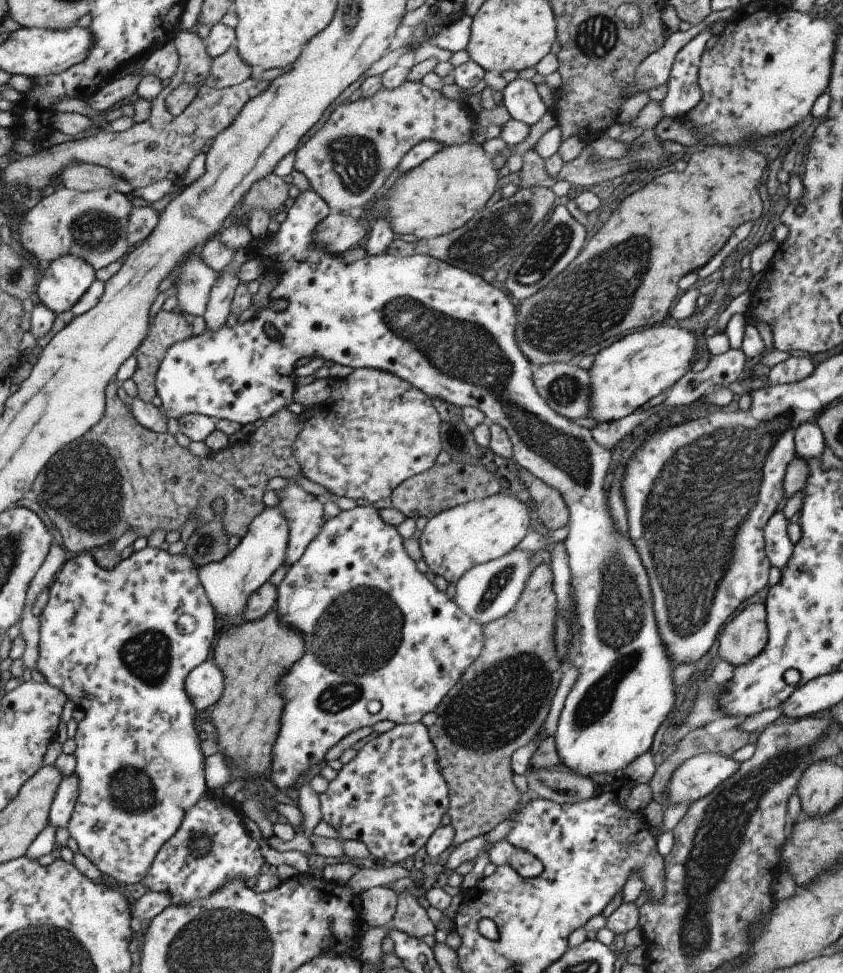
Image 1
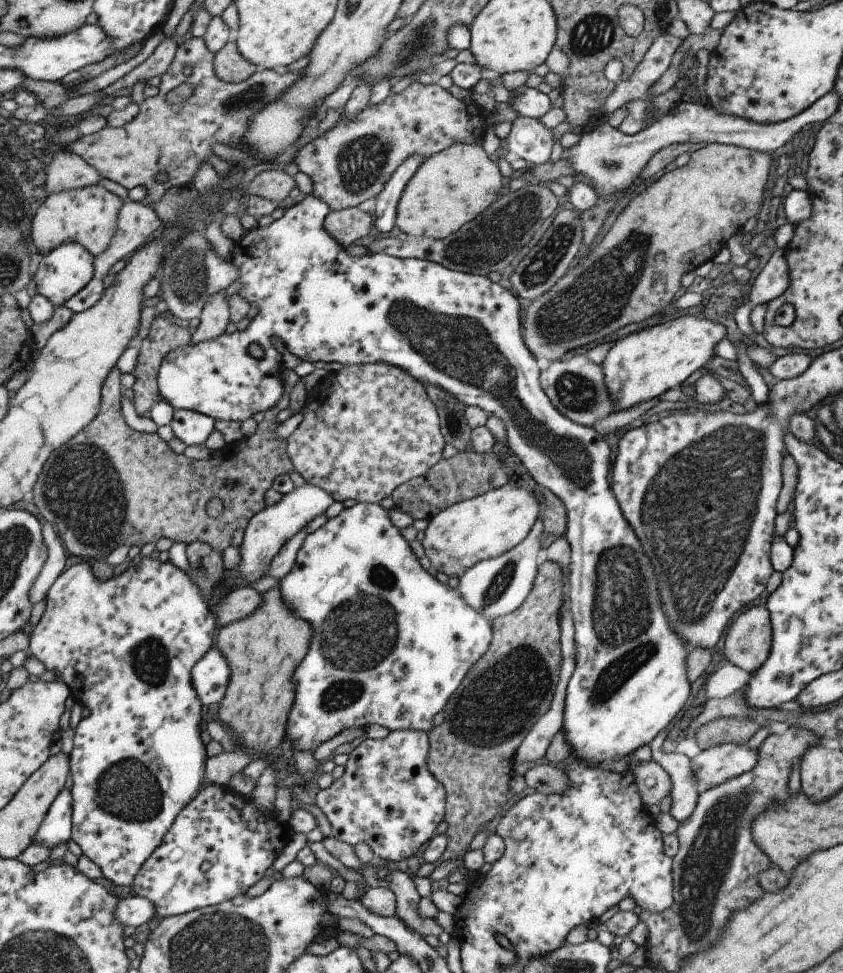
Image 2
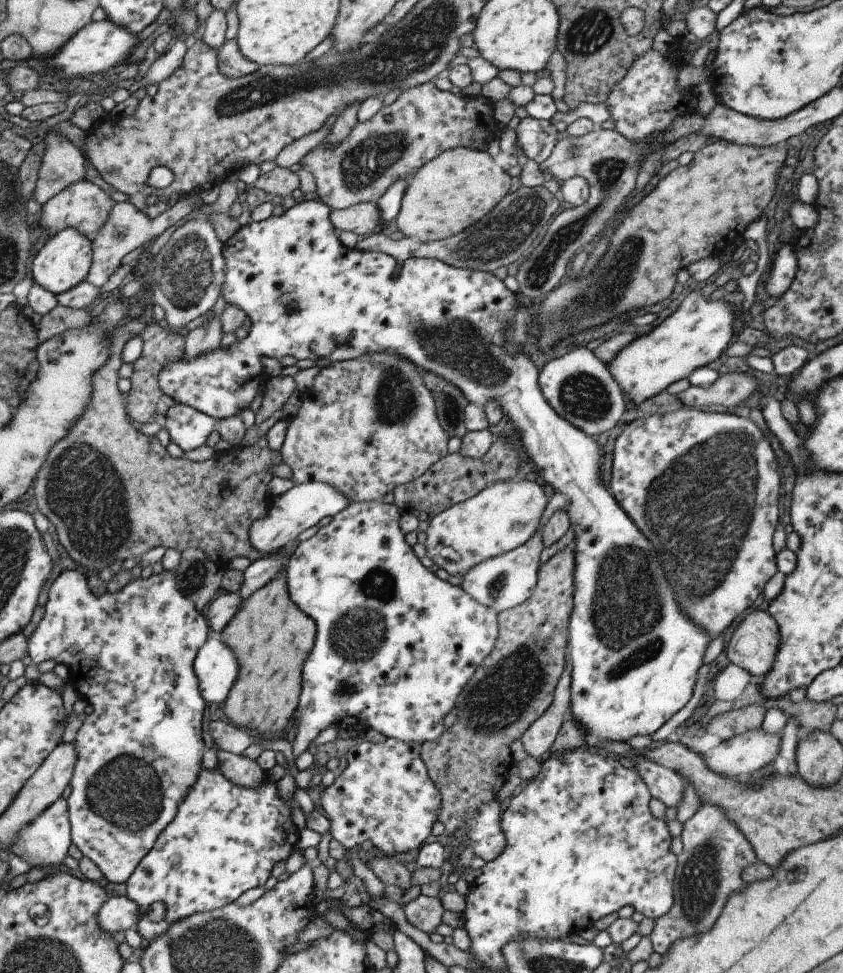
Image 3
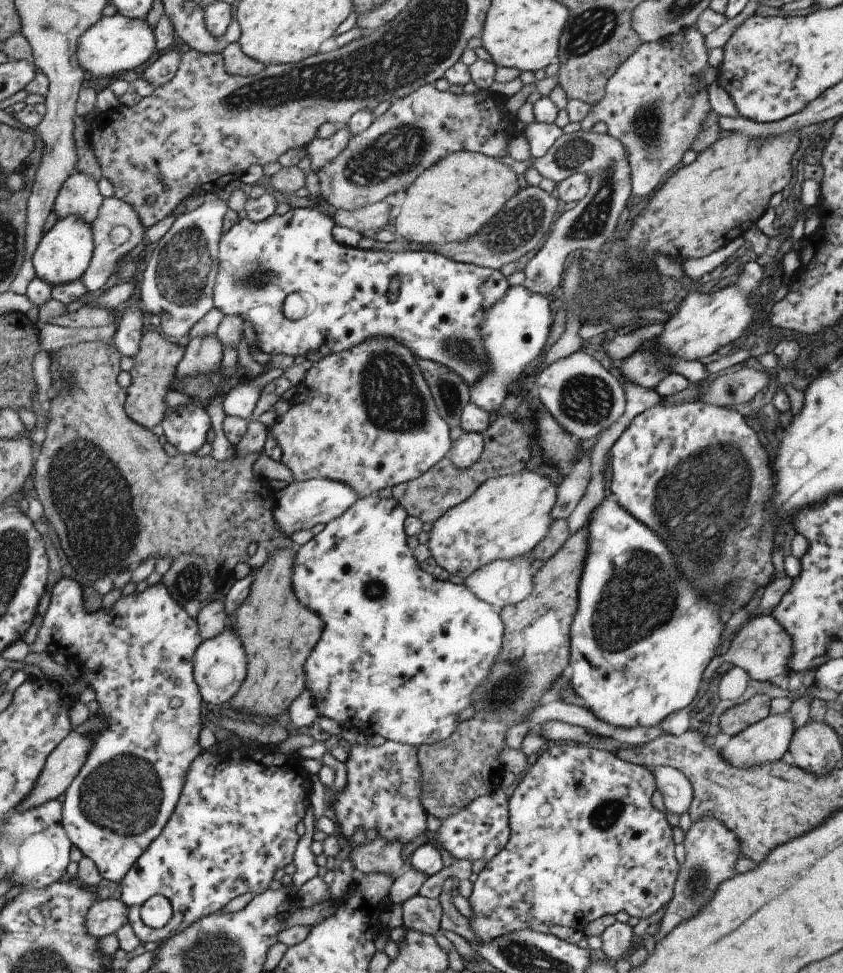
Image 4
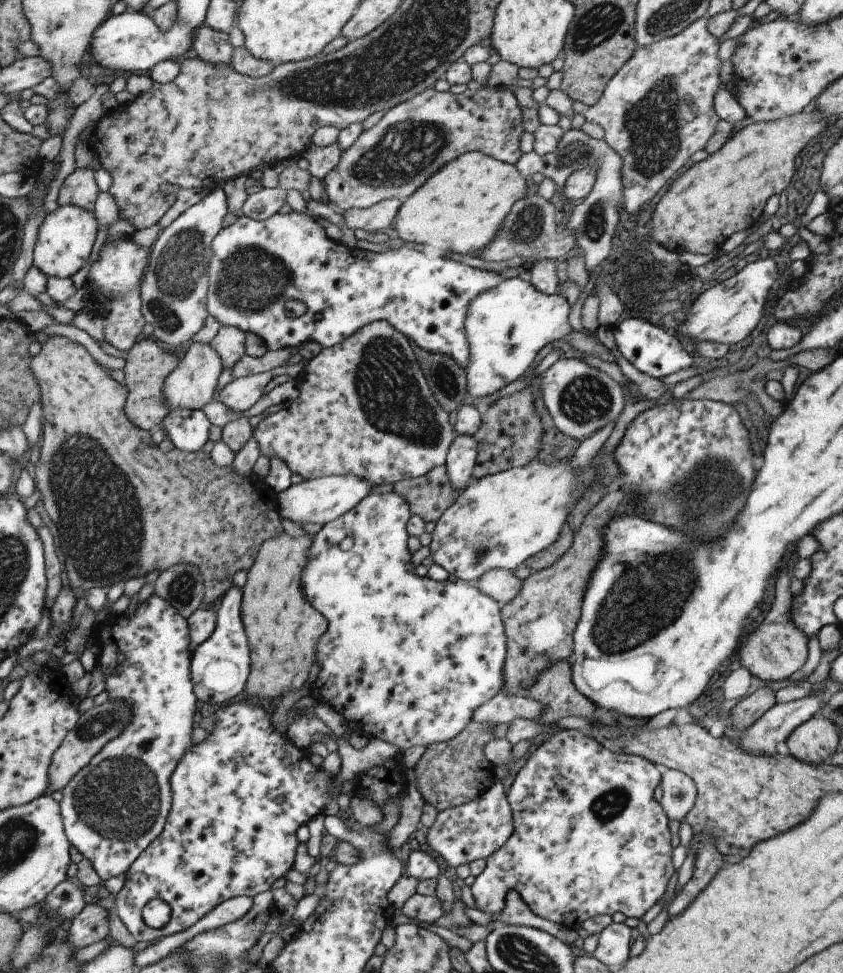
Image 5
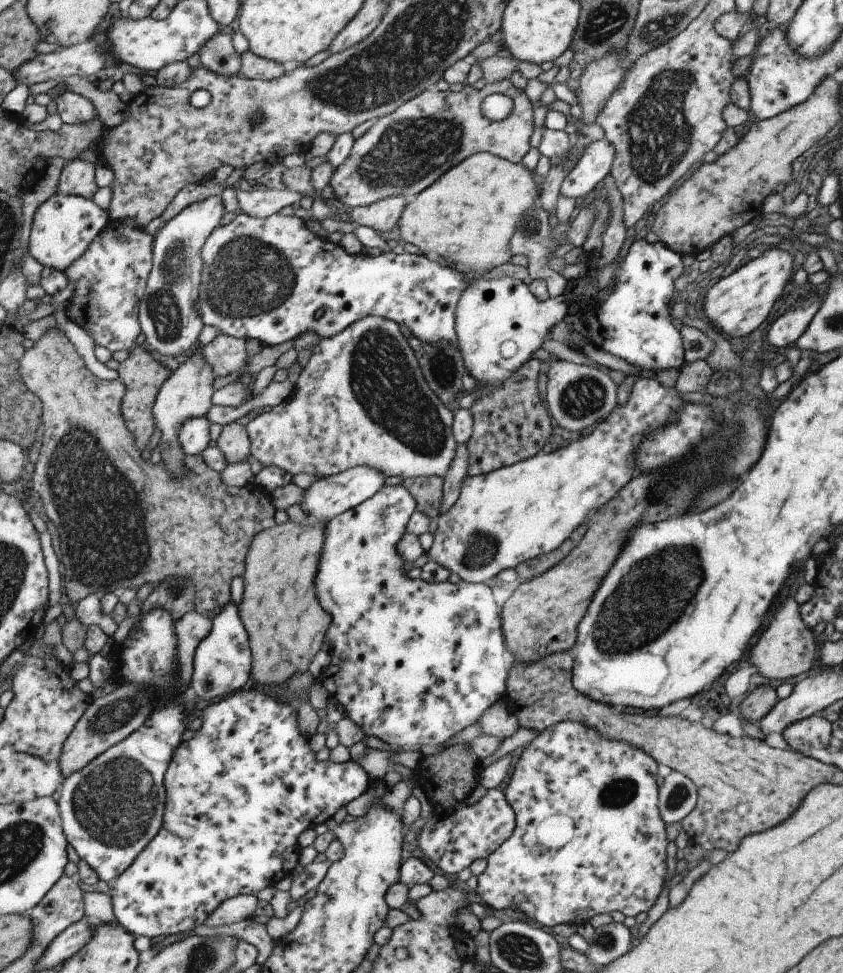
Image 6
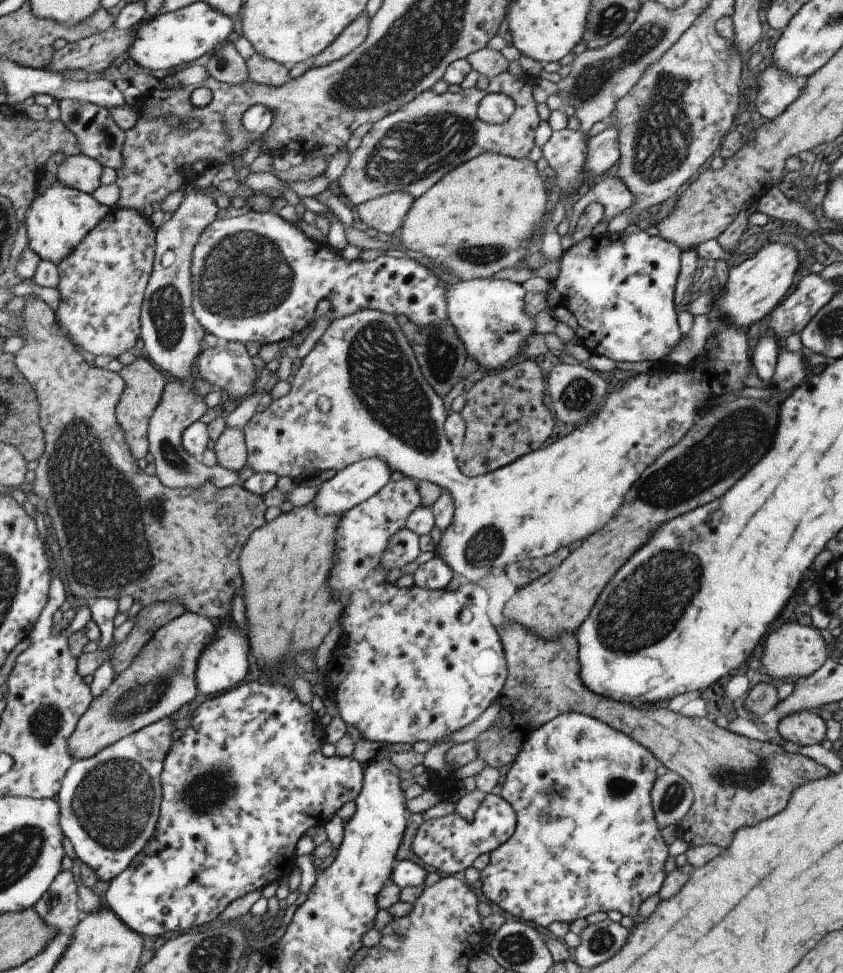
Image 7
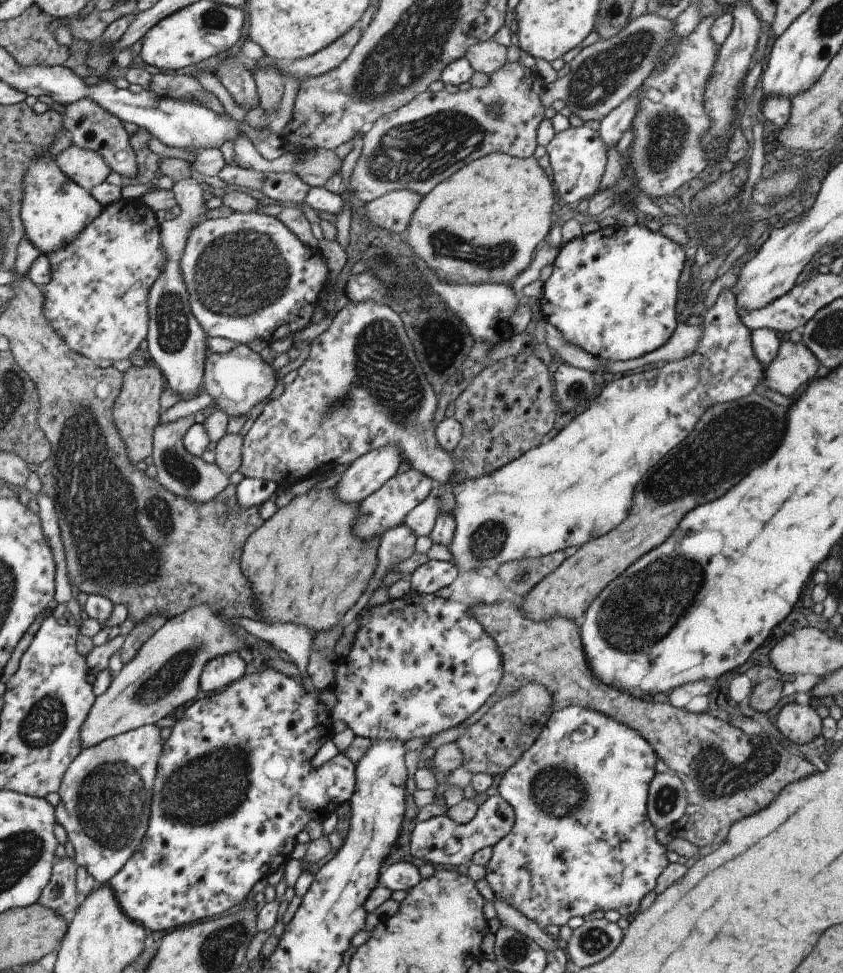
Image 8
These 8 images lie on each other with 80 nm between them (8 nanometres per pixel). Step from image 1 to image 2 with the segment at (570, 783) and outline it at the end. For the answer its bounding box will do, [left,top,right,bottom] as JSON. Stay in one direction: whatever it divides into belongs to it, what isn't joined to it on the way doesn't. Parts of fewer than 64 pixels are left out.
[523,761,570,795]

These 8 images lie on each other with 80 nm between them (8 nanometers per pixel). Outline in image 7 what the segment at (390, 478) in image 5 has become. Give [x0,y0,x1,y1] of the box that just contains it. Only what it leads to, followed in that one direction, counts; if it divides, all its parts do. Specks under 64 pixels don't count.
[242,308,753,582]

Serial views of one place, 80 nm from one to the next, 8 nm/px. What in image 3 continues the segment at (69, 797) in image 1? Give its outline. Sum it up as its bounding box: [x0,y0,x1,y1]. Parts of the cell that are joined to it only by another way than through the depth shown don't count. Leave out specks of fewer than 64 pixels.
[7,797,71,871]

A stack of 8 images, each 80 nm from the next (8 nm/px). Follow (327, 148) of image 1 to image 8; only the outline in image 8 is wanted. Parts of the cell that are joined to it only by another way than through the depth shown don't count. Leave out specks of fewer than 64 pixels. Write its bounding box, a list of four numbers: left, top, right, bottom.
[349,62,545,204]

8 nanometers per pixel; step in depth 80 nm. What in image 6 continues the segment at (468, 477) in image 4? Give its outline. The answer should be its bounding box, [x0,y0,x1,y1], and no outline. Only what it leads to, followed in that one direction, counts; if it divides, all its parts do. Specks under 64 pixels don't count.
[400,358,551,518]

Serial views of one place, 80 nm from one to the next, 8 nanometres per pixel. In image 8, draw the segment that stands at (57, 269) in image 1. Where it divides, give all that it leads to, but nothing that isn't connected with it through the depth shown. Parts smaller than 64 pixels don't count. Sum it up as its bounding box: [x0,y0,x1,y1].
[19,147,103,255]

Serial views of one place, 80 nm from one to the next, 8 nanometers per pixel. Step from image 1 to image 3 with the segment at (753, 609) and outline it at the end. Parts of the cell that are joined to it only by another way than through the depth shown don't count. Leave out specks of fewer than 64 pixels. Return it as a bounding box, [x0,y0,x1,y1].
[725,606,778,680]

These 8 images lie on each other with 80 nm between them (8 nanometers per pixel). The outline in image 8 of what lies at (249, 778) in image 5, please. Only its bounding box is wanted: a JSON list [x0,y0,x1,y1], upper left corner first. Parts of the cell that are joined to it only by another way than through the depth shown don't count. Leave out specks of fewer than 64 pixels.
[108,668,355,934]

